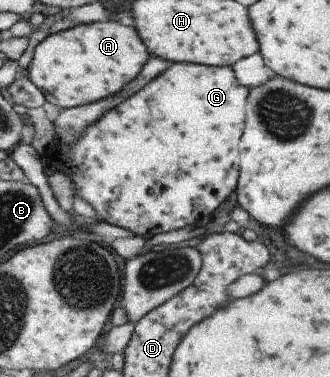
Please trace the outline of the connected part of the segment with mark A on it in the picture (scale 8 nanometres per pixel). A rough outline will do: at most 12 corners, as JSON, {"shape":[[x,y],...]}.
{"shape":[[111,21],[49,34],[27,76],[61,109],[115,96],[151,58]]}

